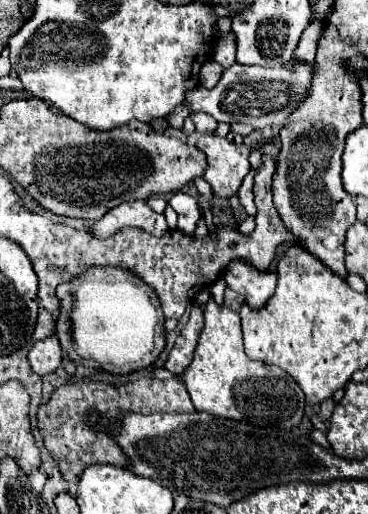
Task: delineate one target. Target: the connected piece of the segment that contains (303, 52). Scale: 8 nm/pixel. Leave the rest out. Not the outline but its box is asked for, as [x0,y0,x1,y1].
[293,22,323,62]

